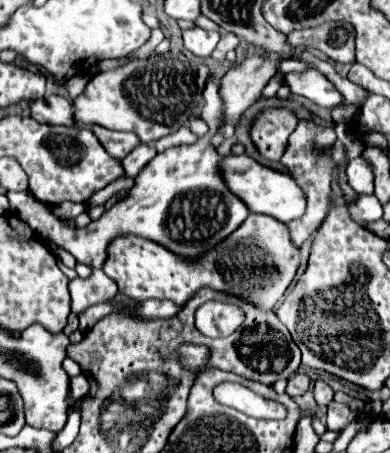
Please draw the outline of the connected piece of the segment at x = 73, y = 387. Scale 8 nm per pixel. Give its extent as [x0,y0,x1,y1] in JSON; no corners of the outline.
[70,374,90,400]

